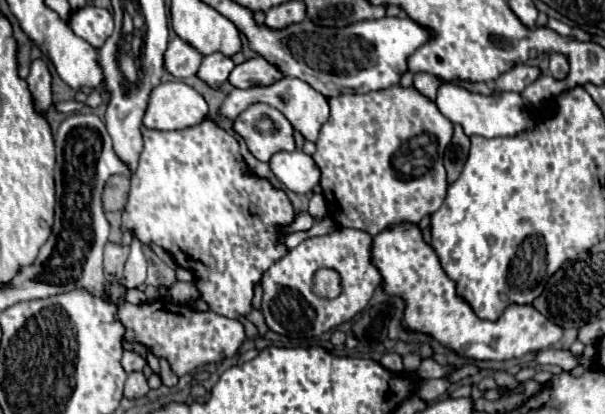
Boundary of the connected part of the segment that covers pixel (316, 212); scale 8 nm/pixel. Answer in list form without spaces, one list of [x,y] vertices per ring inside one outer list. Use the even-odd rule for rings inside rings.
[[[314,194],[309,201],[308,213],[313,218],[321,219],[327,214],[327,205],[322,194]]]

